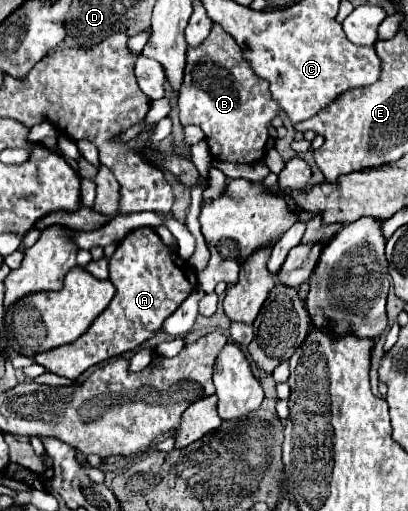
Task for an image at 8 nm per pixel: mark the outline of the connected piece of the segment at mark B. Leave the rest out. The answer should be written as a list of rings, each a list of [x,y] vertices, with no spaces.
[[[216,23],[212,25],[212,31],[202,45],[198,45],[196,49],[188,49],[184,83],[178,93],[178,107],[180,107],[182,125],[198,125],[204,131],[212,157],[216,161],[232,161],[232,163],[256,163],[264,159],[266,143],[270,139],[268,125],[280,113],[278,103],[274,103],[270,95],[270,83],[254,75],[250,61],[244,59],[238,43],[234,43],[234,37]]]

